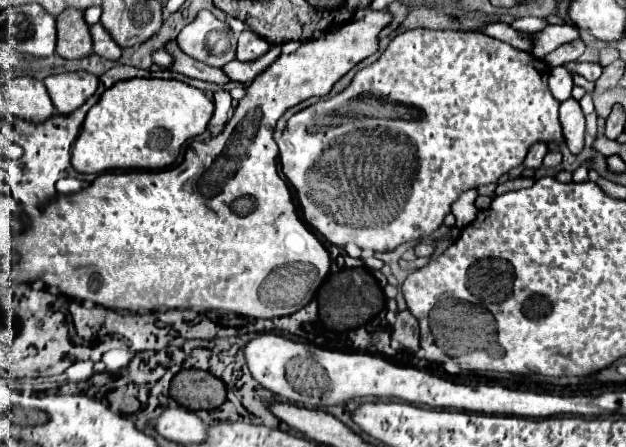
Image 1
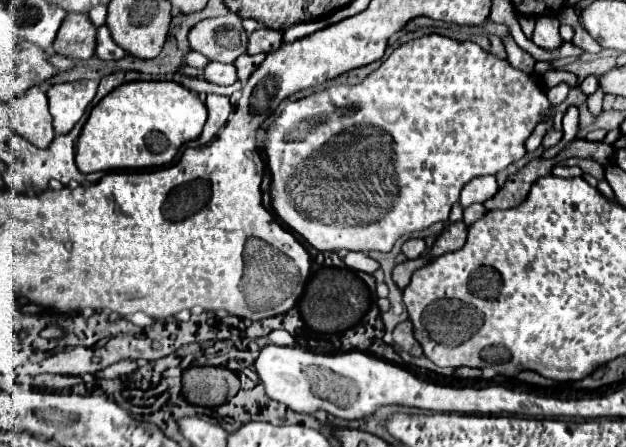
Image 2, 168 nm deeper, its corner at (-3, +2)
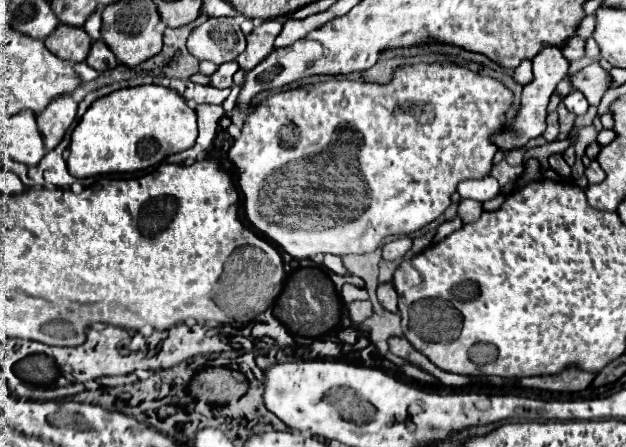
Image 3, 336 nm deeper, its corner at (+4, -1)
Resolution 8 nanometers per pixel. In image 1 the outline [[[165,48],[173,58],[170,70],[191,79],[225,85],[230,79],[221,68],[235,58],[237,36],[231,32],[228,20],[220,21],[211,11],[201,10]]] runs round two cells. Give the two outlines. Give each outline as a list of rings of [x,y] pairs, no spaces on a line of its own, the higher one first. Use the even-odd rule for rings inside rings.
[[[208,10],[199,11],[175,41],[191,59],[217,68],[232,61],[237,48],[237,36],[231,32],[228,20],[220,21]]]
[[[171,40],[171,42],[167,42],[165,48],[173,58],[173,63],[169,67],[170,70],[207,83],[218,85],[229,83],[230,79],[221,68],[211,67],[207,63],[191,59],[184,51],[179,49],[177,41]]]

